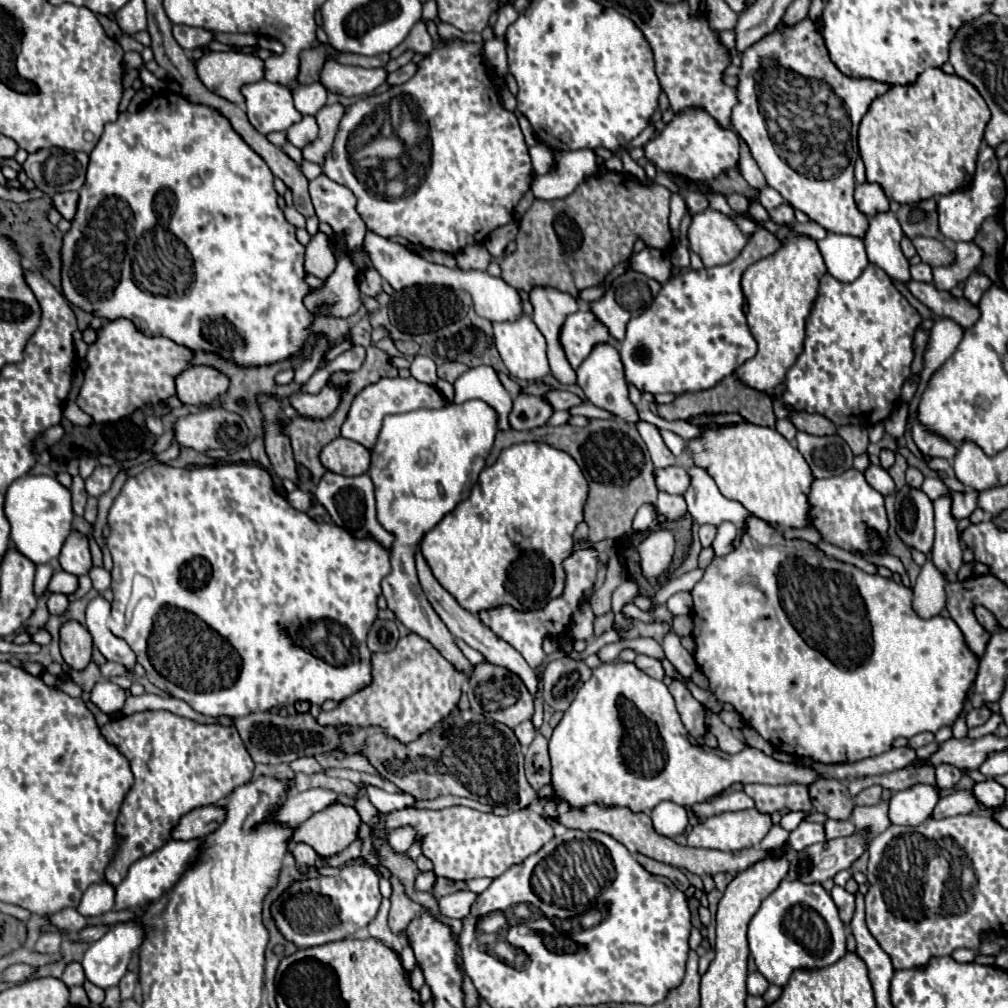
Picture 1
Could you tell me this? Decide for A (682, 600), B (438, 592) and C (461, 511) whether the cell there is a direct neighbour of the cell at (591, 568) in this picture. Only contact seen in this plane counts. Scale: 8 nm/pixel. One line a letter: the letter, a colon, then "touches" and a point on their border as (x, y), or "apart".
A: apart
B: touches (504, 641)
C: touches (548, 600)

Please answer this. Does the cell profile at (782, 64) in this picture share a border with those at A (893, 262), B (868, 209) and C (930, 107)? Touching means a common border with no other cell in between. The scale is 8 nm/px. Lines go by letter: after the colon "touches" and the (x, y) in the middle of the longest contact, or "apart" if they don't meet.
A: touches (867, 229)
B: touches (857, 205)
C: touches (871, 103)

